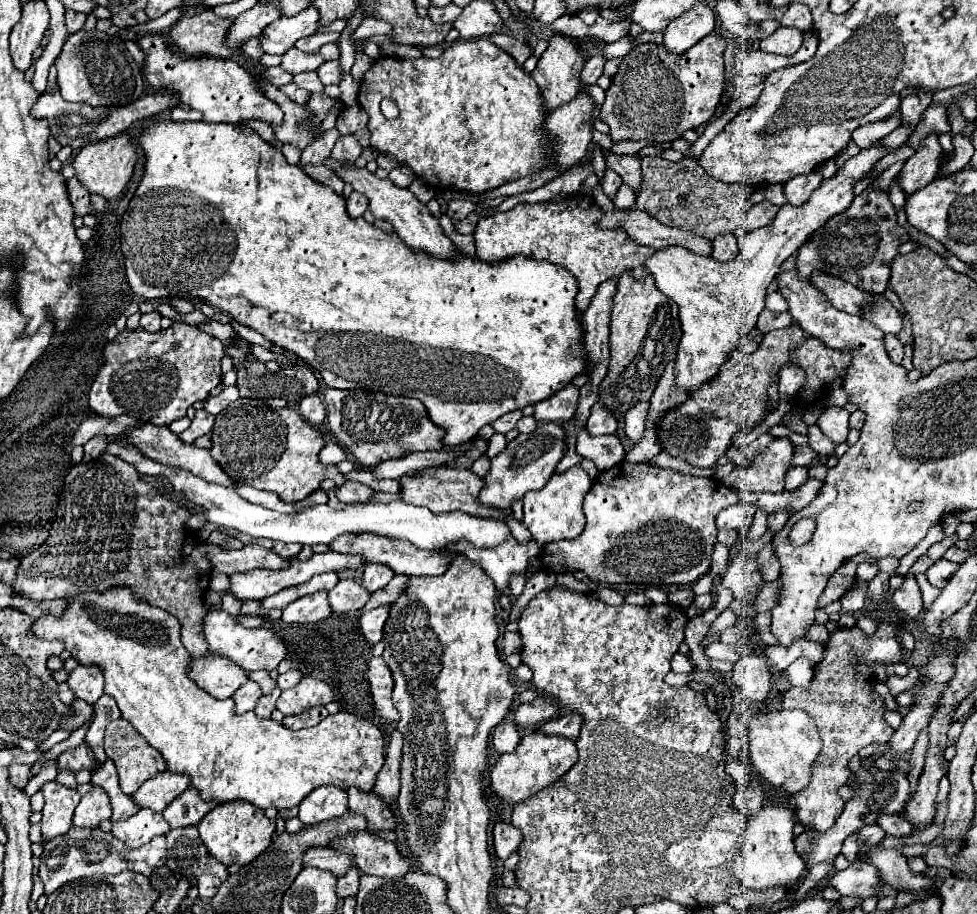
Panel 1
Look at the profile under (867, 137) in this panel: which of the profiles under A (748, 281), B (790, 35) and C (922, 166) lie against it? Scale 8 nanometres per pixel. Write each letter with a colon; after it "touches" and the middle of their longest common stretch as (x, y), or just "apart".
A: touches (871, 144)
B: apart
C: apart

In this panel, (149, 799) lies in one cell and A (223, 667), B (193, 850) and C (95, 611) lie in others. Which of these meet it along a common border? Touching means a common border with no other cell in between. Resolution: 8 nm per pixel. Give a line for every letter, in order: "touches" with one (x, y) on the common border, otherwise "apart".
A: apart
B: apart
C: touches (181, 772)

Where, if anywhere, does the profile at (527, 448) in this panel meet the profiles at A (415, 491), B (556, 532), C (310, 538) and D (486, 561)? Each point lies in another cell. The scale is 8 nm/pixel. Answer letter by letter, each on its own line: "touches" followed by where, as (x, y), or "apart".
A: touches (490, 506)
B: touches (539, 488)
C: touches (509, 528)
D: touches (521, 542)

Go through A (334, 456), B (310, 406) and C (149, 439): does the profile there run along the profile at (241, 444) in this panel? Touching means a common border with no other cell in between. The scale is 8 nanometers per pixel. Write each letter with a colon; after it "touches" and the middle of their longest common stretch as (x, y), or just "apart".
A: touches (320, 459)
B: touches (305, 418)
C: touches (221, 468)

